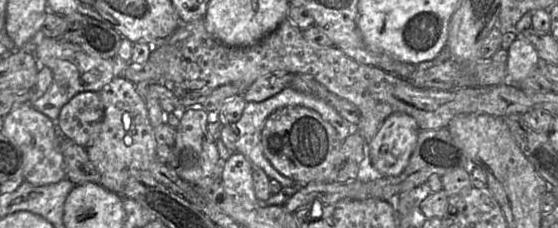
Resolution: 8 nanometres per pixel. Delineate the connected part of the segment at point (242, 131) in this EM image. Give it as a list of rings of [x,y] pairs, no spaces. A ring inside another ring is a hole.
[[[286,87],[279,93],[274,96],[262,101],[262,102],[247,102],[246,106],[243,110],[241,118],[234,124],[231,124],[232,130],[235,134],[237,134],[236,141],[236,150],[238,153],[243,154],[246,159],[252,164],[253,168],[262,169],[270,179],[274,179],[278,181],[282,187],[293,186],[295,181],[283,176],[279,173],[271,163],[266,159],[262,150],[261,143],[261,132],[264,125],[265,120],[277,109],[286,107],[286,106],[303,106],[306,108],[310,108],[318,112],[321,117],[326,120],[334,130],[354,130],[354,125],[349,124],[344,119],[337,115],[336,110],[327,104],[325,101],[313,97],[308,94],[304,94],[299,92],[291,87]]]

